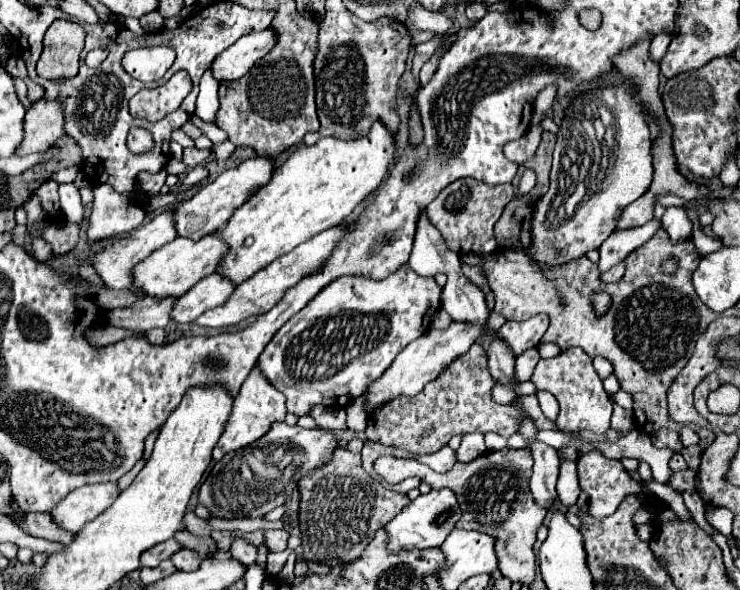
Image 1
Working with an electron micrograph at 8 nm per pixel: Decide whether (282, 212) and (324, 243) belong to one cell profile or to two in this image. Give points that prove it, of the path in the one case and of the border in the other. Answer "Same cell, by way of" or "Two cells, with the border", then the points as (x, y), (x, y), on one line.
Two cells, with the border (290, 252), (297, 249), (298, 245), (323, 233), (326, 229), (337, 227), (343, 223)

